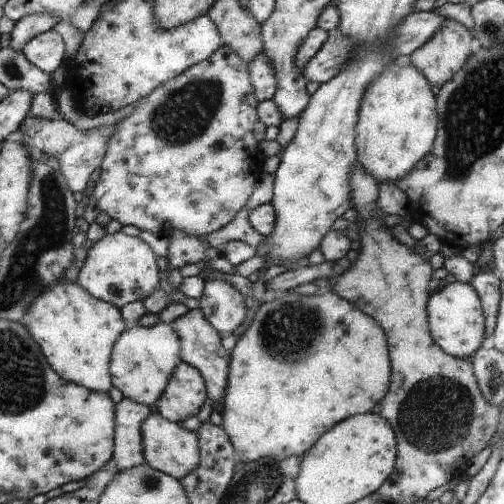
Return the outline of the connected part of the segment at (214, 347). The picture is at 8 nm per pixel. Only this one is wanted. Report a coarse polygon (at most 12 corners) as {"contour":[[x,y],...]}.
{"contour":[[197,306],[171,324],[182,361],[203,376],[208,404],[224,398],[231,356]]}

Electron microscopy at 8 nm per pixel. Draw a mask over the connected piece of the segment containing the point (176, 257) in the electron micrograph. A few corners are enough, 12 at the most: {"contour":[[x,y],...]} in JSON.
{"contour":[[183,232],[169,236],[167,267],[207,261],[207,246]]}

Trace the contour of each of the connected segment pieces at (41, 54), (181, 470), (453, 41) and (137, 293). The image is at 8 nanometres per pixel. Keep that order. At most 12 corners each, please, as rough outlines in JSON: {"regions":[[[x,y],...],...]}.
{"regions":[[[61,34],[37,36],[22,53],[49,75],[67,62]],[[153,413],[142,427],[144,456],[183,481],[197,468],[196,435]],[[444,18],[405,60],[440,88],[475,47],[471,32]],[[120,231],[89,248],[76,282],[123,309],[160,288],[151,246]]]}

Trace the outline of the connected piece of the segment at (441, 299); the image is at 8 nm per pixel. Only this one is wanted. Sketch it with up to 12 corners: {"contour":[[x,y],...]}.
{"contour":[[467,283],[434,290],[434,344],[469,359],[486,345],[479,298]]}

